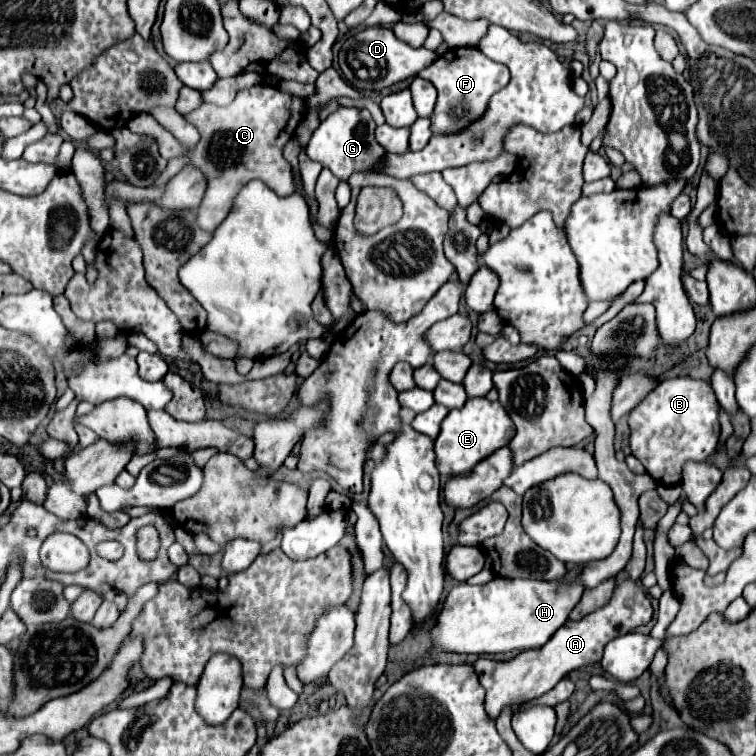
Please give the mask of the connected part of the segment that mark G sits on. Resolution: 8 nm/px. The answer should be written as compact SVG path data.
M341 106L311 134L309 158L327 166L339 180L347 180L353 172L373 172L379 164L379 158L385 154L385 150L375 142L375 126L377 124L373 122L369 110Z

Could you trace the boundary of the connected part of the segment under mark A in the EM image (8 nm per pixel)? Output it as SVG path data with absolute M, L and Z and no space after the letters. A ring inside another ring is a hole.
M619 572L613 598L601 610L583 616L577 624L563 624L549 638L545 646L535 650L523 650L507 662L497 662L489 658L479 658L473 662L473 670L479 676L481 686L487 690L487 698L485 698L487 716L491 720L497 720L505 708L521 706L549 692L561 678L567 676L567 672L599 662L607 642L631 632L637 626L647 624L651 616L653 616L653 608L645 588L641 590L637 582L625 578L625 572Z

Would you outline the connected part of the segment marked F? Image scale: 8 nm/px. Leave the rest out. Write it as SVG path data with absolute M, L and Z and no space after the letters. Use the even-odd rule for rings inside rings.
M451 48L443 56L419 72L421 78L429 80L437 88L437 104L431 114L433 134L459 134L469 124L479 120L489 106L489 98L509 84L509 68L493 62L477 48ZM461 108L465 112L461 112Z

